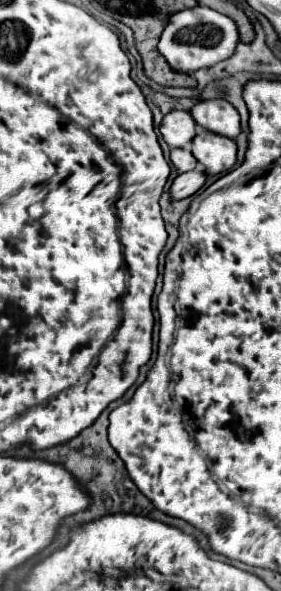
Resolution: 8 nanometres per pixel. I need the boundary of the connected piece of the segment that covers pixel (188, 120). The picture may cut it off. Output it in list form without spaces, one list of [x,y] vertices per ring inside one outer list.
[[[173,110],[163,118],[161,136],[171,148],[189,148],[191,140],[197,136],[197,124],[193,116],[183,110]]]

